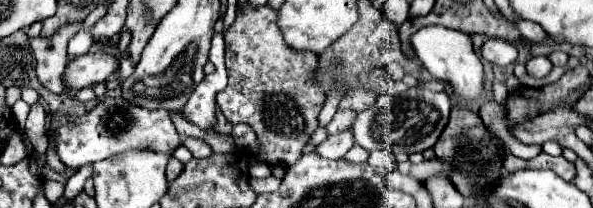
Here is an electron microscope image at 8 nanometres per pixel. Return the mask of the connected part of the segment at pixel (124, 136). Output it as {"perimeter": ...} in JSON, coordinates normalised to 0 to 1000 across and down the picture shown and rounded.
{"perimeter":[[[180,466],[180,486],[167,495],[157,534],[93,620],[93,659],[86,688],[89,688],[96,755],[113,803],[130,813],[143,784],[184,764],[187,745],[197,745],[197,736],[207,736],[218,716],[255,707],[265,726],[295,726],[295,707],[305,697],[305,668],[302,668],[295,601],[285,572],[285,543],[278,524],[245,534],[238,514],[218,505],[204,466],[197,466],[197,476]]]}

